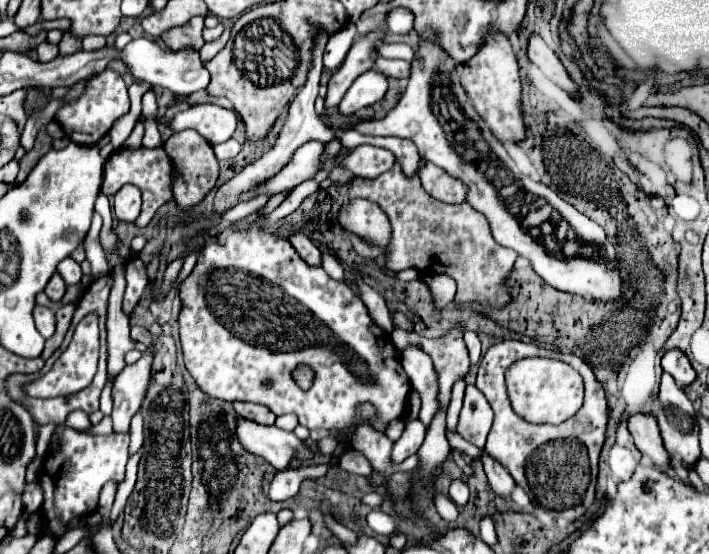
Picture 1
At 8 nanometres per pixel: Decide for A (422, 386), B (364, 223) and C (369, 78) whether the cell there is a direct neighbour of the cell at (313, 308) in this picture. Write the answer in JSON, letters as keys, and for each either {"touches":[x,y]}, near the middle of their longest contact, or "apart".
{"A":{"touches":[405,371]},"B":"apart","C":"apart"}

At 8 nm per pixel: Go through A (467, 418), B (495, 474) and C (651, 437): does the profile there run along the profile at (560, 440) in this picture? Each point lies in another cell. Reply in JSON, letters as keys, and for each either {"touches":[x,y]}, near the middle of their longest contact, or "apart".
{"A":{"touches":[492,412]},"B":{"touches":[501,464]},"C":"apart"}

